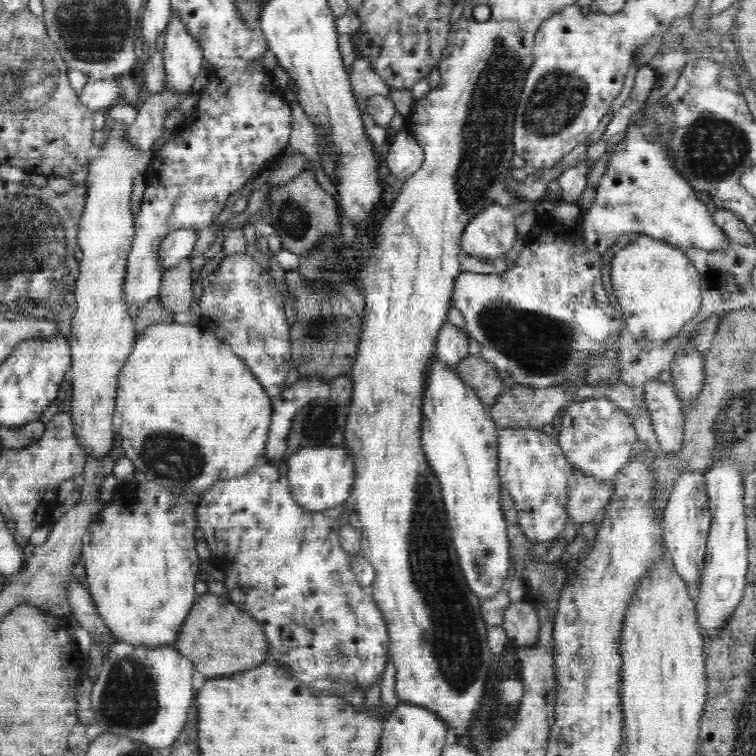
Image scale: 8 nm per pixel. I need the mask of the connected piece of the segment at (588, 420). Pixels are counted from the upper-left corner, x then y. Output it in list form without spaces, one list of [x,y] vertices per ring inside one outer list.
[[[579,398],[556,423],[558,444],[568,462],[586,475],[612,482],[629,461],[637,434],[633,419],[615,402],[604,398]]]

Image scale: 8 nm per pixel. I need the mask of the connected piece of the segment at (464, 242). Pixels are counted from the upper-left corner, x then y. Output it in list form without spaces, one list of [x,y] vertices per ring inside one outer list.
[[[490,204],[472,216],[460,238],[461,250],[476,258],[504,258],[516,240],[516,213],[502,204]]]

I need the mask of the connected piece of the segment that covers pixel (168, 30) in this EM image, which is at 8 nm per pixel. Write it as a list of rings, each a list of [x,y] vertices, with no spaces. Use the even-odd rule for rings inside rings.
[[[175,9],[165,28],[163,61],[167,76],[165,90],[190,92],[202,68],[203,46],[187,31],[187,24]]]

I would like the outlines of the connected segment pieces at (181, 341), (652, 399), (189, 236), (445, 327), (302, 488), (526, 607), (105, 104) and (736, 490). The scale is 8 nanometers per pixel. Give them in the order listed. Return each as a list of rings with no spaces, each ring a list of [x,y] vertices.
[[[160,323],[149,326],[143,333],[137,334],[136,342],[133,344],[132,352],[124,363],[124,368],[120,371],[118,380],[117,399],[115,409],[120,412],[122,425],[119,432],[122,439],[122,452],[129,458],[137,471],[144,472],[148,481],[155,482],[172,493],[177,495],[199,495],[209,489],[216,481],[242,476],[251,468],[256,466],[262,458],[266,448],[268,428],[271,424],[273,413],[271,397],[264,391],[264,386],[260,385],[258,379],[254,378],[255,373],[250,372],[247,364],[233,352],[232,347],[223,340],[216,338],[203,324],[177,324]]]
[[[658,378],[650,380],[643,389],[644,404],[650,411],[652,426],[654,427],[657,439],[661,446],[661,453],[670,454],[678,452],[684,444],[684,423],[685,415],[682,409],[682,401],[678,399],[675,386],[670,381],[658,381]]]
[[[172,230],[163,238],[158,252],[158,265],[164,272],[176,267],[183,259],[190,258],[198,230]]]
[[[448,320],[441,325],[440,334],[436,336],[435,356],[438,356],[449,368],[456,368],[461,360],[469,356],[468,336],[454,328]]]
[[[343,445],[304,448],[292,454],[286,464],[290,493],[304,510],[320,512],[342,506],[348,500],[356,478],[356,467],[353,466],[352,455],[348,454]]]
[[[512,602],[505,610],[501,626],[505,630],[508,642],[528,647],[538,640],[538,615],[530,603]]]
[[[104,78],[104,80],[88,81],[86,86],[79,93],[79,100],[84,106],[98,111],[99,109],[107,111],[114,104],[122,100],[118,96],[118,92],[122,94],[118,88],[118,78]]]
[[[724,459],[723,462],[712,463],[704,472],[707,483],[707,499],[710,504],[712,526],[707,536],[704,568],[700,572],[700,586],[697,587],[696,596],[696,622],[703,626],[707,634],[714,635],[718,630],[727,626],[727,620],[735,611],[736,606],[742,600],[747,578],[747,532],[744,512],[744,480],[740,473],[740,467],[732,459]]]

